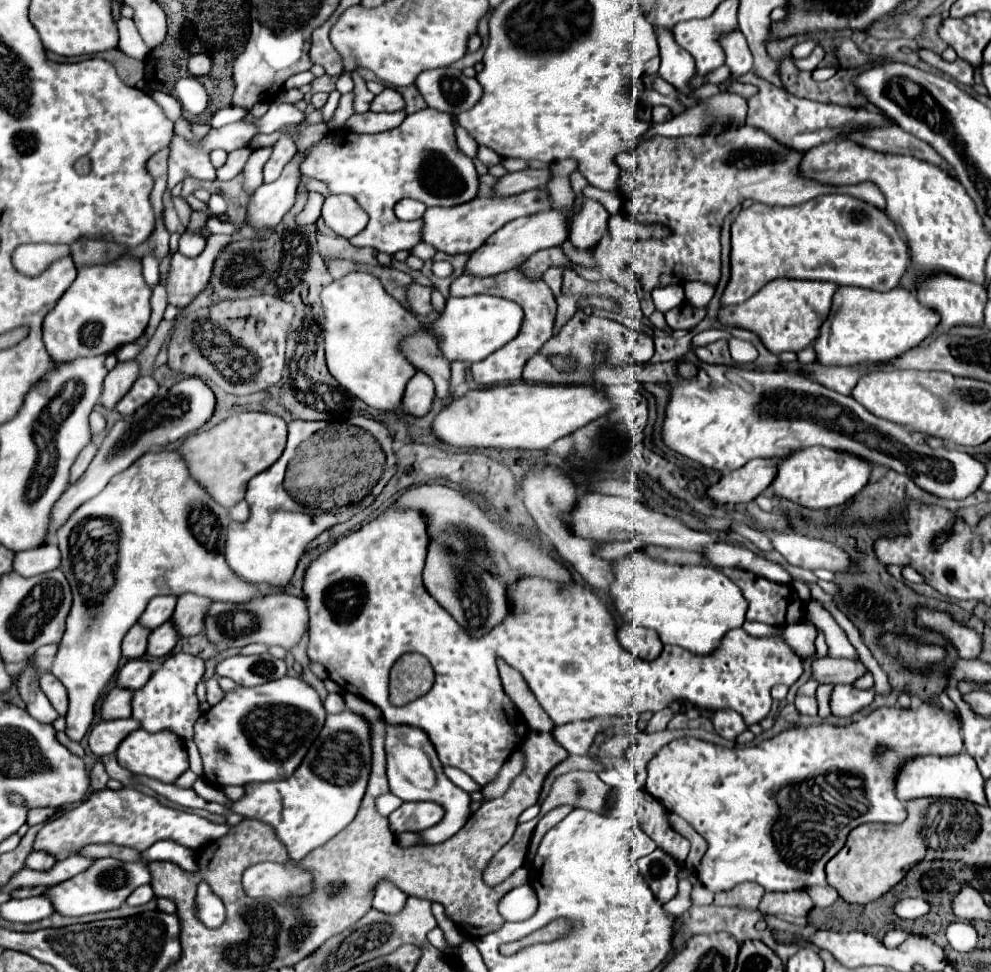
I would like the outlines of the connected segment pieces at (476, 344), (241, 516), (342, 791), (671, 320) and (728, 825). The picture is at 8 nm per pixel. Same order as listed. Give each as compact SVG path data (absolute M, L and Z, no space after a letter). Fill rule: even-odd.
M469 296L469 298L447 298L445 310L437 316L437 320L431 326L431 332L437 338L439 352L449 362L463 362L467 368L475 362L485 360L489 354L505 346L509 340L513 340L521 328L523 310L519 304L497 298L497 296Z
M245 500L237 502L229 512L231 512L231 518L233 518L233 520L237 520L237 522L245 522L245 520L249 518L249 506L247 506L247 502L245 502Z
M343 710L339 714L327 714L325 726L311 744L307 756L293 776L279 782L253 782L245 786L245 796L233 804L233 812L261 820L277 832L277 838L287 846L291 858L305 858L311 850L329 842L335 834L339 834L357 814L361 798L367 788L367 778L371 772L371 726L369 722L351 710Z
M683 302L681 306L665 312L667 324L673 330L691 330L693 326L697 326L697 322L703 320L703 316L705 316L705 310L693 308L689 302ZM687 326L691 326L691 328L687 328Z
M919 704L915 708L895 708L895 706L887 708L887 706L883 706L883 708L873 710L867 718L853 722L849 726L843 726L843 728L829 726L829 724L809 726L809 728L791 728L791 730L777 734L775 738L763 740L761 744L749 746L749 748L721 748L717 744L703 742L703 740L697 740L697 738L673 740L667 746L663 746L655 754L655 758L649 762L649 766L647 766L647 772L649 772L647 790L667 810L685 818L707 840L709 848L707 848L707 852L705 852L705 856L701 858L701 864L699 864L699 882L707 890L713 890L717 894L717 892L733 890L737 886L737 882L757 882L765 888L765 892L793 892L793 890L801 890L801 888L809 888L809 886L827 886L825 864L829 862L831 856L835 856L841 850L849 832L853 828L857 828L859 824L865 824L865 822L903 822L905 820L905 816L907 816L905 804L895 794L895 774L899 774L899 770L911 758L917 758L921 754L953 756L953 754L959 754L961 750L963 750L961 722L953 714L949 714L941 708L935 708L931 704Z

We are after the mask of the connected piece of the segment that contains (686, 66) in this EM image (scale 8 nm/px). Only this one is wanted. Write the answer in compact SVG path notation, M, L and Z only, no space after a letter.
M655 24L653 30L659 42L659 58L661 58L659 76L663 76L667 82L671 82L675 88L683 90L685 94L691 94L689 80L693 78L695 72L695 60L691 58L691 54L687 54L687 50L675 46L671 30L659 30L659 26Z

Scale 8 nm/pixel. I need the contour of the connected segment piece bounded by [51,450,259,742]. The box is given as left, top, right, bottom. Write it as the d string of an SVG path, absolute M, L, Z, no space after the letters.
M177 450L143 454L57 530L63 554L63 532L71 532L87 516L107 516L119 524L117 558L61 558L61 570L73 590L73 608L51 672L69 692L65 734L81 742L101 690L117 672L122 639L139 620L153 596L199 594L212 601L247 602L257 598L257 586L229 570L223 558L227 512L189 476Z

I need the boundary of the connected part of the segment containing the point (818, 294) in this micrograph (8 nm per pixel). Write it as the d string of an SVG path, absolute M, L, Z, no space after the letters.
M779 278L779 282L767 282L767 286L763 286L755 298L749 298L739 306L721 308L717 316L725 326L737 326L755 332L765 348L773 354L781 354L785 350L797 352L811 346L817 338L835 290L837 286L833 282L799 282L791 278Z

